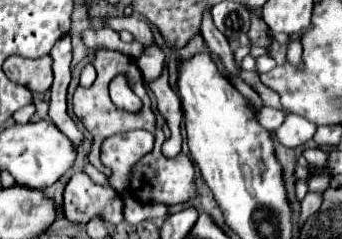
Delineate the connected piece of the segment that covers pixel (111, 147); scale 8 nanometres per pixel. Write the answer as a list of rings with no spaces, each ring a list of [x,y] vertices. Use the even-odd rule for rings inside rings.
[[[133,130],[105,138],[101,148],[101,162],[113,170],[109,184],[117,192],[125,192],[127,174],[131,166],[153,148],[153,136],[145,130]]]

